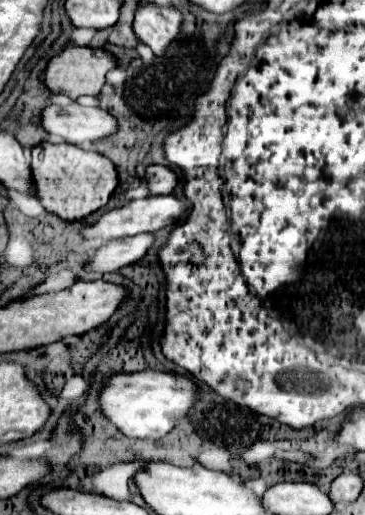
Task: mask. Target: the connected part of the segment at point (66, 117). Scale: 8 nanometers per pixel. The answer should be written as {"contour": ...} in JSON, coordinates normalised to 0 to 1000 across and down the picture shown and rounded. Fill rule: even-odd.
{"contour":[[[129,206],[112,221],[118,249],[189,280],[222,283],[227,276],[266,276],[321,256],[321,229],[293,214],[255,206]]]}

